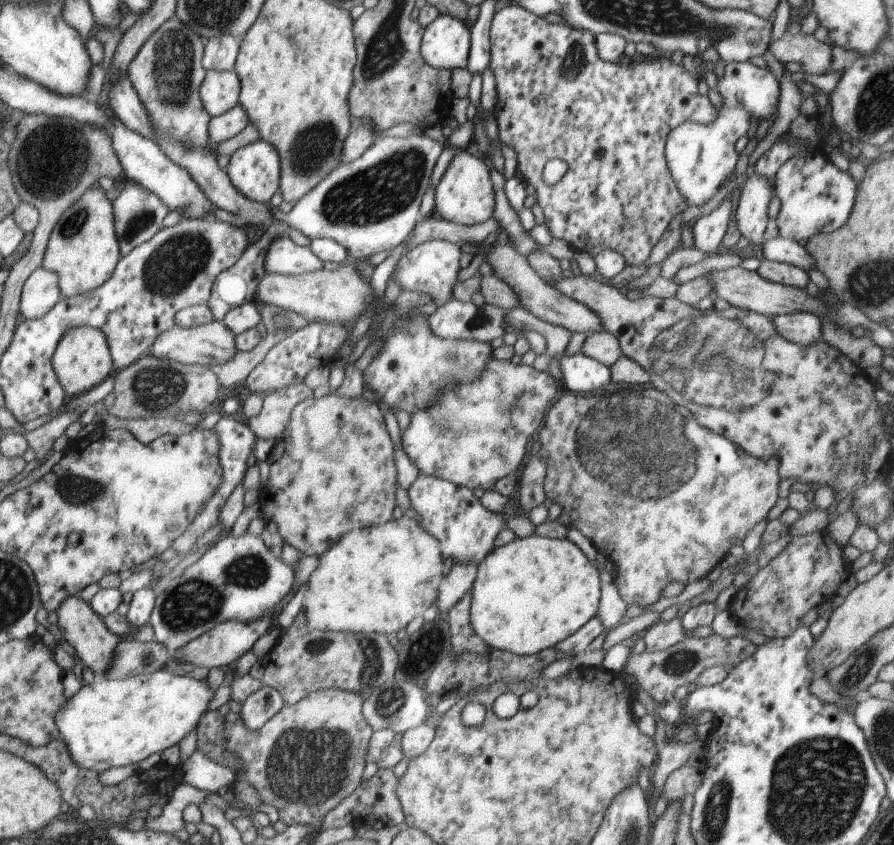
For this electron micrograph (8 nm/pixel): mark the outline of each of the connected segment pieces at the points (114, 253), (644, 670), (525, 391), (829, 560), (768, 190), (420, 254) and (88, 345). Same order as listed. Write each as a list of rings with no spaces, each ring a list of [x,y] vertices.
[[[90,187],[56,222],[48,238],[42,267],[58,273],[62,296],[73,297],[105,284],[120,260],[112,204],[104,190]]]
[[[714,632],[706,638],[685,637],[678,644],[666,648],[666,650],[648,652],[632,655],[626,664],[624,664],[627,674],[636,679],[635,687],[641,687],[650,698],[658,704],[656,708],[658,716],[666,720],[668,725],[677,725],[682,720],[682,714],[679,712],[682,708],[680,700],[674,698],[674,692],[680,686],[688,684],[695,686],[696,680],[703,670],[713,666],[726,666],[731,669],[738,666],[740,662],[748,660],[756,652],[756,644],[743,636],[734,636],[734,638],[725,639],[720,633]]]
[[[492,355],[482,370],[482,378],[470,384],[450,384],[434,406],[411,415],[410,424],[401,435],[404,452],[416,465],[419,474],[435,476],[471,491],[474,488],[492,491],[500,478],[515,475],[516,470],[521,468],[522,460],[528,456],[531,436],[540,428],[557,388],[557,382],[550,372],[538,372],[532,365],[512,364]]]
[[[815,531],[806,535],[790,536],[792,540],[787,547],[774,557],[764,568],[760,568],[747,587],[740,594],[734,594],[729,602],[727,611],[739,619],[744,627],[761,632],[768,638],[789,637],[799,625],[800,620],[810,610],[830,601],[850,574],[849,563],[842,559],[843,546],[824,531]]]
[[[756,172],[741,188],[735,218],[741,236],[752,244],[761,244],[764,241],[764,232],[770,220],[768,204],[772,196],[776,196],[776,182],[768,184],[768,180]]]
[[[433,239],[419,244],[415,248],[402,256],[398,261],[396,270],[391,274],[392,280],[396,280],[402,291],[422,292],[432,298],[432,302],[440,307],[452,299],[454,286],[458,284],[460,276],[460,244],[444,241],[442,239]]]
[[[76,326],[62,336],[53,355],[53,369],[67,398],[89,392],[96,384],[106,380],[106,376],[110,376],[113,360],[110,360],[108,345],[105,333],[94,326]]]

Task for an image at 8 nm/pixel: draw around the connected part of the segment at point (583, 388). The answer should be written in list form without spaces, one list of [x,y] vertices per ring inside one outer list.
[[[582,350],[574,354],[566,354],[564,351],[557,359],[560,362],[562,382],[572,392],[588,394],[604,391],[610,384],[610,367],[586,356]]]

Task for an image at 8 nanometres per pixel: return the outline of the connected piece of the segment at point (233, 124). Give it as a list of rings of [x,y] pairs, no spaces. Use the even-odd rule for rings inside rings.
[[[239,103],[225,115],[211,118],[209,123],[210,140],[215,144],[230,140],[239,132],[242,132],[248,126],[248,123],[248,114]]]

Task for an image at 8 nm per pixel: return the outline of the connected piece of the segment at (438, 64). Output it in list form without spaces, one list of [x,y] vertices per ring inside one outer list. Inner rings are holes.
[[[439,14],[424,29],[420,54],[426,64],[438,69],[466,68],[471,44],[471,32],[462,20]]]

